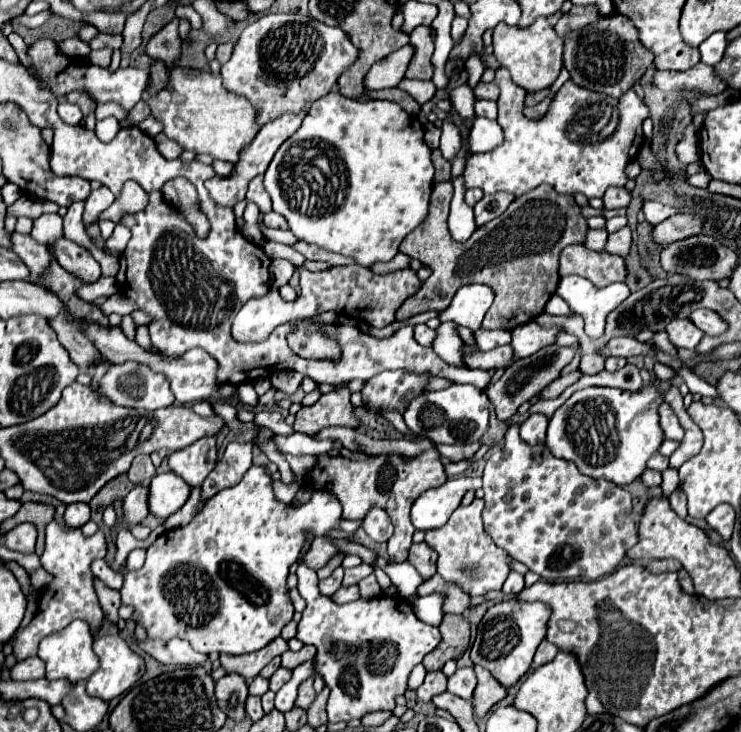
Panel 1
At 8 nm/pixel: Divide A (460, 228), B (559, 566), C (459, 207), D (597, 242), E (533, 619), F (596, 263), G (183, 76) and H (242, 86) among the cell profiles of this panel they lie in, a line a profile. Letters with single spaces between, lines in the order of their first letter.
A C
B
D
E
F
G
H

